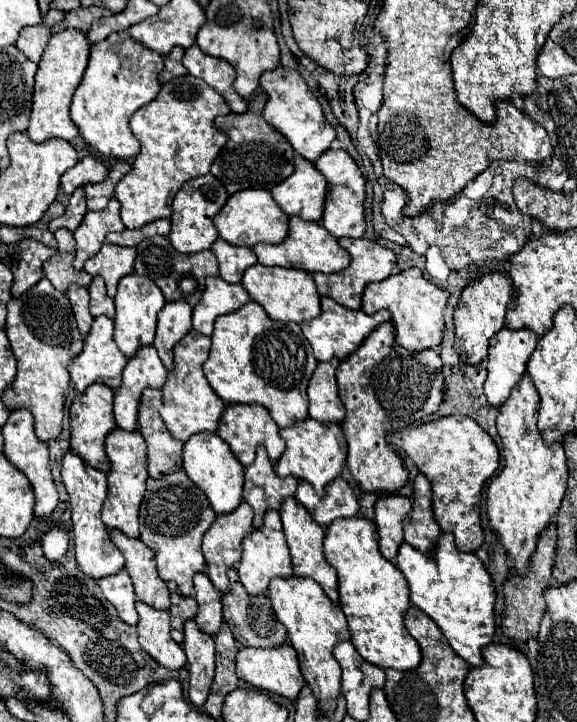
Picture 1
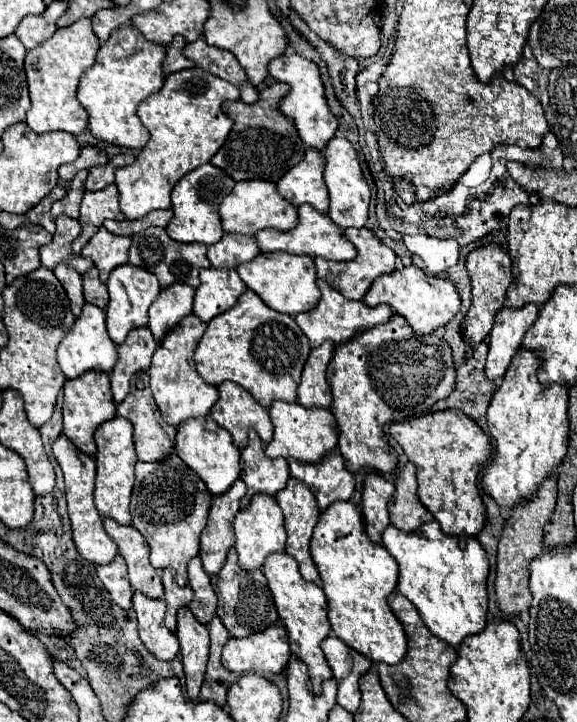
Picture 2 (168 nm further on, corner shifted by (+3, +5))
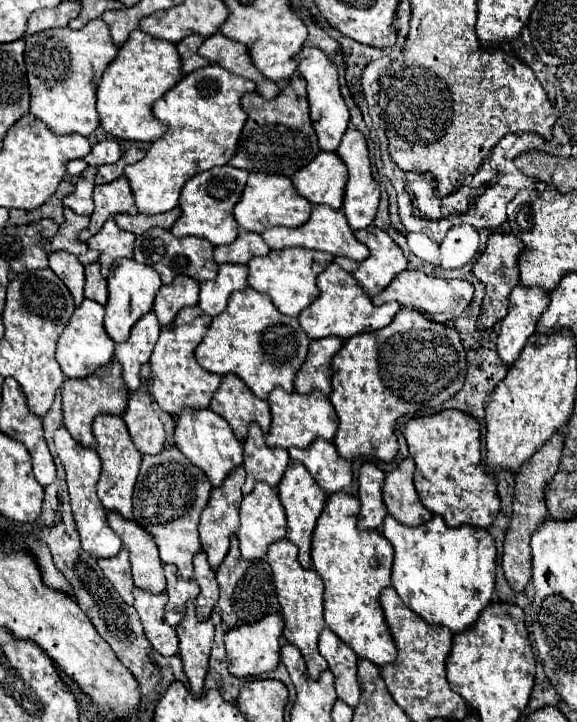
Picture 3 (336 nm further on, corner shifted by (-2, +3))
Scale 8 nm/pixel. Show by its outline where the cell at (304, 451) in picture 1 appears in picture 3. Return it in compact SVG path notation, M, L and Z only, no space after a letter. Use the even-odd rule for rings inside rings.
M275 387L269 395L269 407L271 407L271 431L265 435L265 443L269 447L309 447L317 437L323 437L327 441L333 439L337 431L337 413L331 407L331 401L321 391L311 391L307 395L301 395L297 391L287 393L283 387Z

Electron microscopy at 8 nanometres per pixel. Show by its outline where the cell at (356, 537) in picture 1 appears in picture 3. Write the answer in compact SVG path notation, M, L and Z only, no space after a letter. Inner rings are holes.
M343 491L329 497L313 531L311 559L313 569L325 583L323 617L327 627L347 643L357 657L369 659L381 667L395 661L397 655L379 605L381 591L391 585L393 547L383 533L357 529L359 507L359 499Z

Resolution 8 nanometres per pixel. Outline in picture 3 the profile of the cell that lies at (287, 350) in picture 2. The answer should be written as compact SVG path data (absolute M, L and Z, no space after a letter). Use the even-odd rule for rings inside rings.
M247 287L235 291L229 297L227 309L213 317L207 335L195 349L195 359L205 371L241 377L257 397L267 399L275 385L281 385L289 393L293 391L293 379L307 357L307 347L309 339L297 319L279 313L267 293Z

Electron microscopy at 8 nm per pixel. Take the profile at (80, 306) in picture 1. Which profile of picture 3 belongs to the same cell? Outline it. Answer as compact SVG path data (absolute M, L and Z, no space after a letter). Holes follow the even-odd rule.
M53 251L49 255L49 269L67 285L67 289L75 299L75 305L81 305L81 301L85 299L83 297L85 275L79 259L67 251Z

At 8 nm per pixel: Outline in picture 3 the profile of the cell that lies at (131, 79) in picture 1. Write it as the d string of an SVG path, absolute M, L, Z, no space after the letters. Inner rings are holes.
M135 29L119 49L117 59L107 67L97 89L97 113L107 133L131 141L157 141L167 127L155 119L153 103L181 81L181 59L171 41L155 39Z

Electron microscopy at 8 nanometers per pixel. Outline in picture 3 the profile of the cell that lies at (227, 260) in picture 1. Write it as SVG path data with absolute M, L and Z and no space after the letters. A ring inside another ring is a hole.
M239 233L239 237L229 245L215 247L215 261L217 263L249 263L257 255L267 255L271 249L261 239L259 233Z

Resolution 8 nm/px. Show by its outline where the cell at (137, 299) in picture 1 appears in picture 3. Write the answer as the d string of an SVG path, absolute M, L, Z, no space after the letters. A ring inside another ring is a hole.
M117 259L109 271L107 283L109 283L109 301L105 305L105 331L115 343L123 343L129 339L131 327L153 309L155 293L163 283L153 267L137 263L135 259Z

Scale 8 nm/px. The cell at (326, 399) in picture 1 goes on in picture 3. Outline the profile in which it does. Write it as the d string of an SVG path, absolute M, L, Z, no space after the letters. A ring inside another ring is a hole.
M335 337L311 341L307 359L295 375L297 393L309 393L313 389L319 389L325 395L329 395L329 391L331 391L331 359L341 349L341 345L343 345L343 339L335 339Z

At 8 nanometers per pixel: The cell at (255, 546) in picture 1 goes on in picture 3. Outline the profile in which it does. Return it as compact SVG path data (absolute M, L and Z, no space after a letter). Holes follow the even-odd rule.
M257 483L255 489L243 497L241 507L239 507L239 517L241 525L237 531L239 537L239 549L243 559L261 559L267 555L267 547L273 541L279 541L285 537L287 525L285 525L285 509L279 501L277 487L269 487L267 483Z

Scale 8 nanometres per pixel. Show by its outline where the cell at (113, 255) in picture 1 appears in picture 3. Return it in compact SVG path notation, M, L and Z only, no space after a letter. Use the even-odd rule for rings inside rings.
M109 217L101 227L101 231L87 241L91 249L97 249L101 253L99 265L101 265L103 277L107 277L115 259L133 257L133 243L135 243L135 235L131 231L119 229L113 217Z

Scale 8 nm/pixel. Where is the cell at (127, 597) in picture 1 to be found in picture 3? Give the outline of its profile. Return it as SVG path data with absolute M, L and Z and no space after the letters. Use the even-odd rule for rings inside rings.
M121 549L115 557L97 559L97 563L99 563L101 571L105 573L105 577L111 579L113 587L123 597L123 601L133 605L133 577L131 577L131 565L129 565L127 549Z

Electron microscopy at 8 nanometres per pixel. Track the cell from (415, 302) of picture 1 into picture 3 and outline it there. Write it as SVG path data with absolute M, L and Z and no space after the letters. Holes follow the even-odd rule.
M405 269L393 277L391 285L387 285L379 295L373 297L373 303L383 305L387 301L397 301L403 307L411 307L425 313L433 321L445 323L457 319L469 307L471 299L473 299L473 285L463 279L439 279L439 277L429 277L423 271Z

